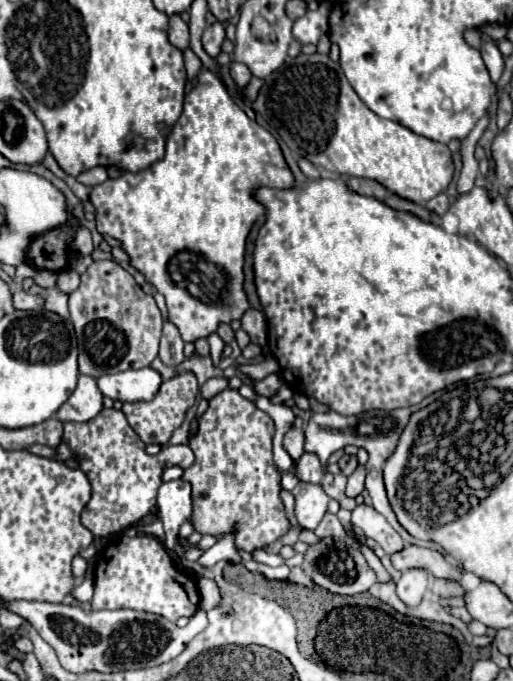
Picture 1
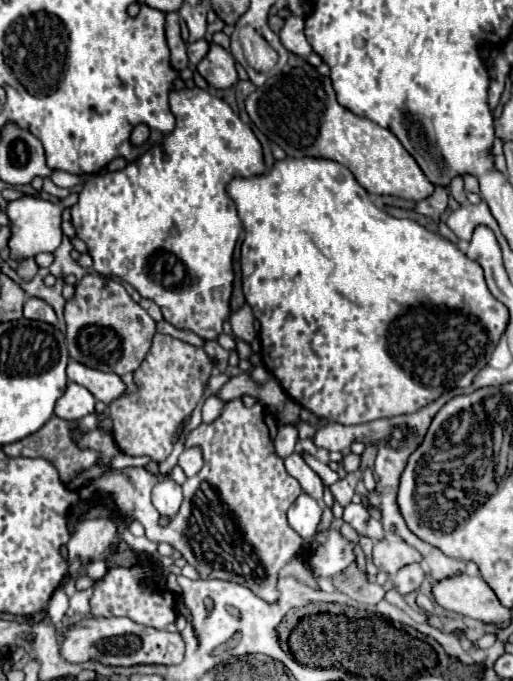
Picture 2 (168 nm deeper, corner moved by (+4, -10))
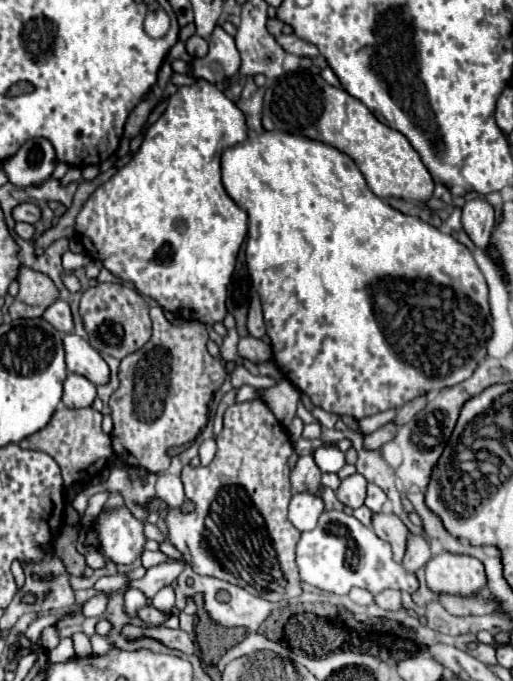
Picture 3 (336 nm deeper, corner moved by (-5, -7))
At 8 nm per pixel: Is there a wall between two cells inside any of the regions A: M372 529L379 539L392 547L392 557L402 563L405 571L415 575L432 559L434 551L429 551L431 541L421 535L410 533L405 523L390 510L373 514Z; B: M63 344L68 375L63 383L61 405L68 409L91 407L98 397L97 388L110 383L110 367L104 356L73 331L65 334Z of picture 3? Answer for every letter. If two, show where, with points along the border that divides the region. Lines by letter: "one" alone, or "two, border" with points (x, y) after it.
A: two, border (410, 533), (406, 548), (402, 562)
B: two, border (68, 374), (82, 374), (98, 387)

